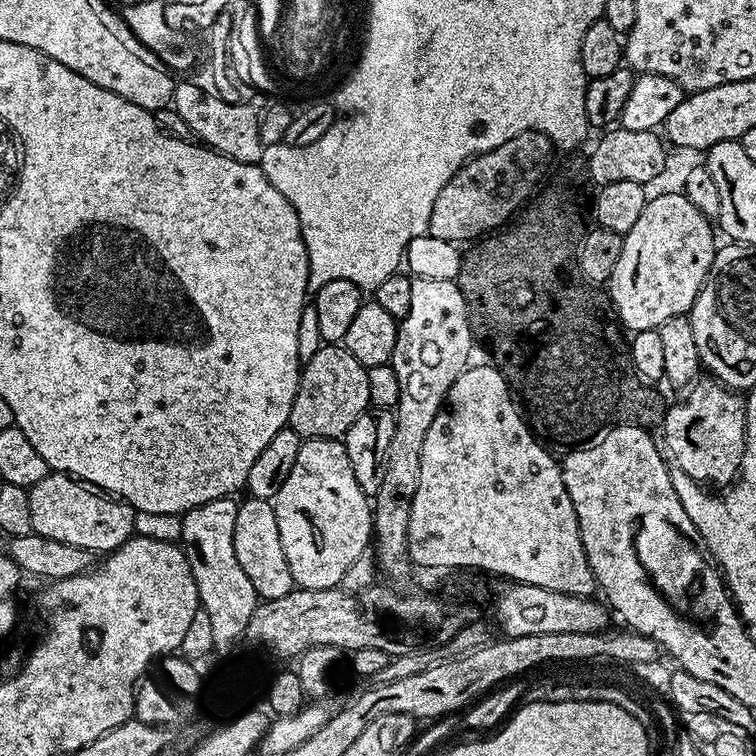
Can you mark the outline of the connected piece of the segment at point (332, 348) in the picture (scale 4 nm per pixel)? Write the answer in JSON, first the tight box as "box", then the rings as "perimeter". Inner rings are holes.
{"box":[287,343,371,440],"perimeter":[[[325,343],[317,350],[310,360],[303,365],[298,390],[294,394],[294,406],[290,406],[290,418],[287,427],[292,428],[304,440],[335,440],[343,438],[346,430],[358,422],[358,418],[363,412],[368,411],[371,405],[370,385],[367,381],[368,369],[350,354],[340,344]]]}

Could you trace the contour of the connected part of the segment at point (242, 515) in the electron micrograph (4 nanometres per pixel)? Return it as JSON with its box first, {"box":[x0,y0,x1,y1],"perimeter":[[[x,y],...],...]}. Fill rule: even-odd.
{"box":[234,499,293,601],"perimeter":[[[245,499],[245,504],[238,507],[238,518],[234,522],[234,554],[238,554],[238,562],[250,582],[254,586],[257,597],[261,601],[282,598],[282,594],[290,594],[293,590],[290,562],[286,562],[286,553],[282,550],[282,538],[278,538],[278,518],[273,501]]]}

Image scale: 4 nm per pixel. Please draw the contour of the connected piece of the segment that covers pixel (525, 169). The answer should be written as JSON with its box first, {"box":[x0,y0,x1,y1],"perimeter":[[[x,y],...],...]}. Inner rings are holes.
{"box":[427,132,554,242],"perimeter":[[[523,132],[510,142],[502,142],[494,150],[484,152],[467,160],[460,169],[452,174],[450,182],[439,188],[438,198],[434,198],[434,210],[430,210],[427,235],[453,242],[468,240],[476,242],[481,238],[505,227],[529,203],[530,197],[541,187],[540,179],[552,164],[554,145],[552,140],[541,132]]]}

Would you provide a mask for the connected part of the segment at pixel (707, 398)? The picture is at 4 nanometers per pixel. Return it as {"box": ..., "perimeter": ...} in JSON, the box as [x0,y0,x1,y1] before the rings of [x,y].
{"box":[662,379,748,485],"perimeter":[[[697,379],[687,389],[688,397],[680,400],[676,405],[665,411],[662,421],[664,428],[664,444],[668,447],[667,455],[676,459],[676,464],[692,480],[701,480],[704,484],[728,484],[731,485],[737,479],[740,471],[740,463],[744,457],[744,440],[748,436],[748,423],[746,422],[746,400],[739,391],[729,390],[715,379]]]}

